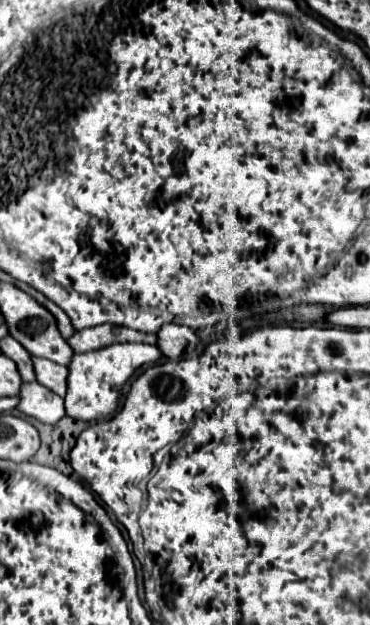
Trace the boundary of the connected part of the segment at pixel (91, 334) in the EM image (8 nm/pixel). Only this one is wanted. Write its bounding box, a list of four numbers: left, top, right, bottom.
[67,325,159,353]

